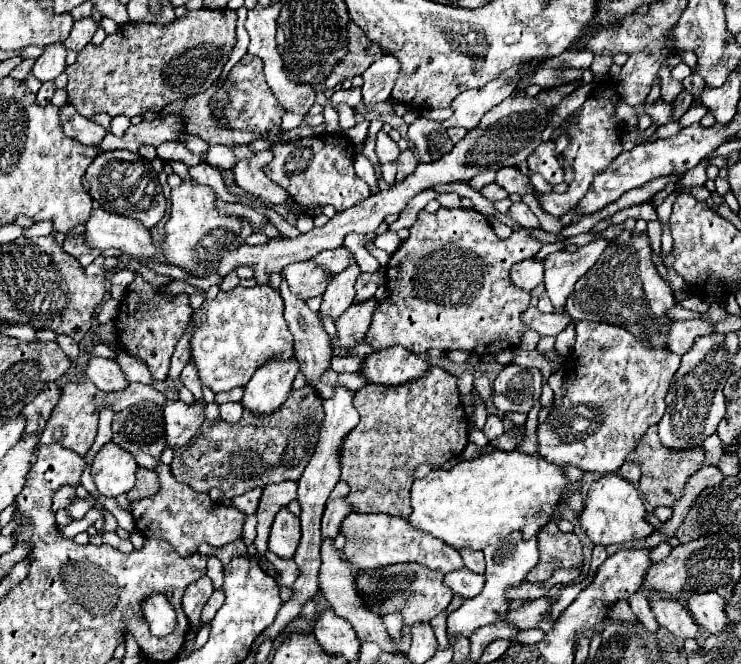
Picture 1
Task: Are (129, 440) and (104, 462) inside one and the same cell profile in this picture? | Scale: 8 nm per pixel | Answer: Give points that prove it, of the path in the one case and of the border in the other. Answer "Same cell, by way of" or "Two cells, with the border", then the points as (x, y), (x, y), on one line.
Two cells, with the border (112, 440), (124, 448), (125, 451), (130, 452), (139, 467)

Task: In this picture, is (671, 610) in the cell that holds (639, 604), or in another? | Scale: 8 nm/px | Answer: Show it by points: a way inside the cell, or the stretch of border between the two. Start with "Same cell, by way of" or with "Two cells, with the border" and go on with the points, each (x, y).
Two cells, with the border (647, 593), (647, 597), (650, 601), (652, 612), (654, 613), (654, 616), (656, 617), (656, 620), (658, 621), (660, 627)

